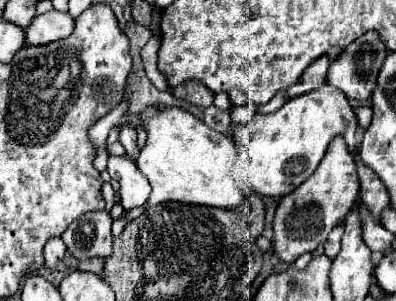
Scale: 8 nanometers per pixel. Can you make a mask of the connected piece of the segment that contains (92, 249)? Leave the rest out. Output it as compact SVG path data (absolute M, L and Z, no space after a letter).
M106 211L84 213L74 221L64 233L62 241L66 243L72 257L78 261L92 257L110 257L112 255L112 219Z

